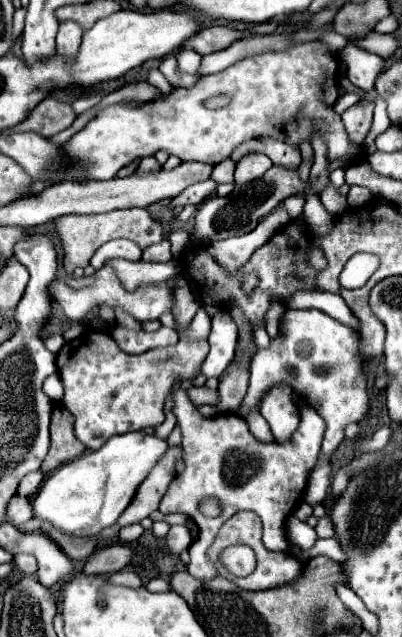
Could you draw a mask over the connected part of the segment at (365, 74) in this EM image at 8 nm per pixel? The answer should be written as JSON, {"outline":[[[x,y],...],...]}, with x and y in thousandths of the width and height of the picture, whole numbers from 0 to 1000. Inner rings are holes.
{"outline":[[[866,68],[856,74],[856,80],[846,83],[846,93],[856,93],[866,102],[861,121],[871,124],[871,130],[886,133],[891,140],[905,140],[905,143],[920,143],[930,137],[930,124],[955,108],[950,89],[915,83],[905,77],[891,77],[876,68]]]}

